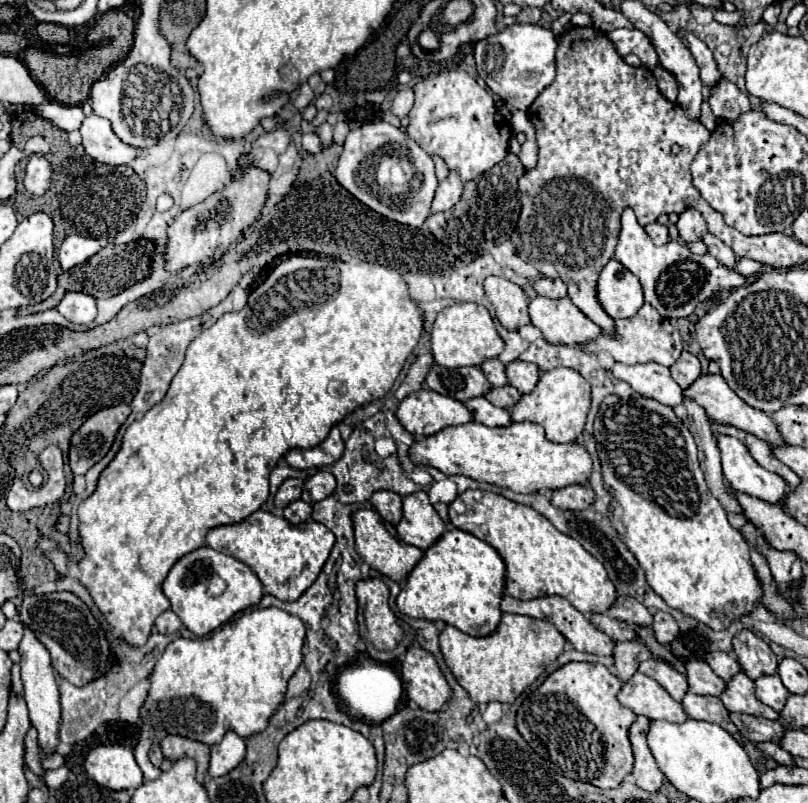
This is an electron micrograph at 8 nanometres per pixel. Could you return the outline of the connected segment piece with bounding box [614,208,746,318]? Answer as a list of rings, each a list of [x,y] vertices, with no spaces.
[[[626,208],[622,214],[622,230],[616,246],[614,258],[624,264],[634,276],[638,276],[646,302],[660,312],[664,318],[684,318],[694,312],[700,302],[706,302],[714,294],[722,290],[740,288],[746,284],[746,278],[736,272],[728,272],[720,262],[712,260],[712,256],[692,254],[684,244],[666,244],[656,246],[644,228],[638,224],[634,212]]]

